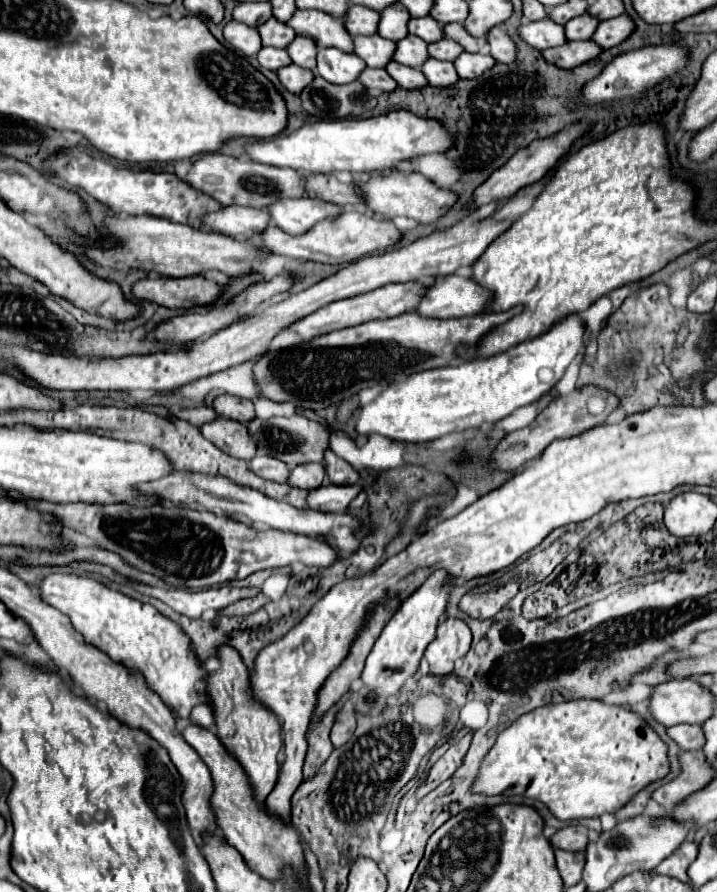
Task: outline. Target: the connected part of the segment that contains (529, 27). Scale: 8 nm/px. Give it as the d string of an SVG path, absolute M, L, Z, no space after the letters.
M544 18L538 22L524 22L518 26L518 36L536 50L546 50L550 46L560 46L566 42L564 26Z

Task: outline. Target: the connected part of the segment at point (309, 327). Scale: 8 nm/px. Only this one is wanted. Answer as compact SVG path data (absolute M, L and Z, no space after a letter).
M404 282L404 284L388 284L388 286L382 286L374 292L366 292L366 294L360 294L360 296L354 296L354 298L346 298L338 300L338 302L332 302L312 314L308 314L306 318L300 318L296 320L290 328L302 336L302 340L310 340L314 336L320 336L320 334L328 334L328 332L334 332L334 330L342 330L342 328L350 328L354 324L362 324L366 320L376 320L376 318L394 318L398 314L404 314L404 312L412 312L418 302L422 298L422 284L420 282Z

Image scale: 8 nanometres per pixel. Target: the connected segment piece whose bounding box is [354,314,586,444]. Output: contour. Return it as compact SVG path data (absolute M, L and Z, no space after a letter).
M570 314L558 324L554 324L544 336L536 336L532 340L526 340L508 352L502 352L498 356L486 358L486 360L472 360L462 362L458 366L444 366L444 368L432 368L424 372L416 372L408 376L402 382L388 384L370 404L360 404L356 420L356 432L362 436L368 434L380 434L390 440L398 442L430 442L440 436L462 432L468 428L482 428L488 424L494 424L508 414L512 414L516 408L522 408L526 404L532 404L540 400L544 394L552 390L552 386L564 376L572 360L582 352L584 348L584 334L586 334L586 322L580 314Z

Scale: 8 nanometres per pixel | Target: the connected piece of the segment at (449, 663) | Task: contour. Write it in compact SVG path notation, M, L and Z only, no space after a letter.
M446 618L440 622L436 638L428 644L424 658L430 664L432 674L448 674L454 668L454 662L470 650L472 632L468 624L460 618Z

